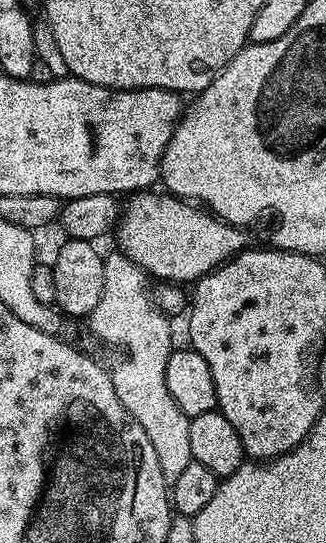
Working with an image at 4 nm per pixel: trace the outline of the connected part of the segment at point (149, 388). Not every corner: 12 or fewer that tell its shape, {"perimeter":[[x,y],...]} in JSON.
{"perimeter":[[115,251],[114,308],[88,317],[116,398],[144,426],[167,482],[192,462],[168,394],[171,321]]}

